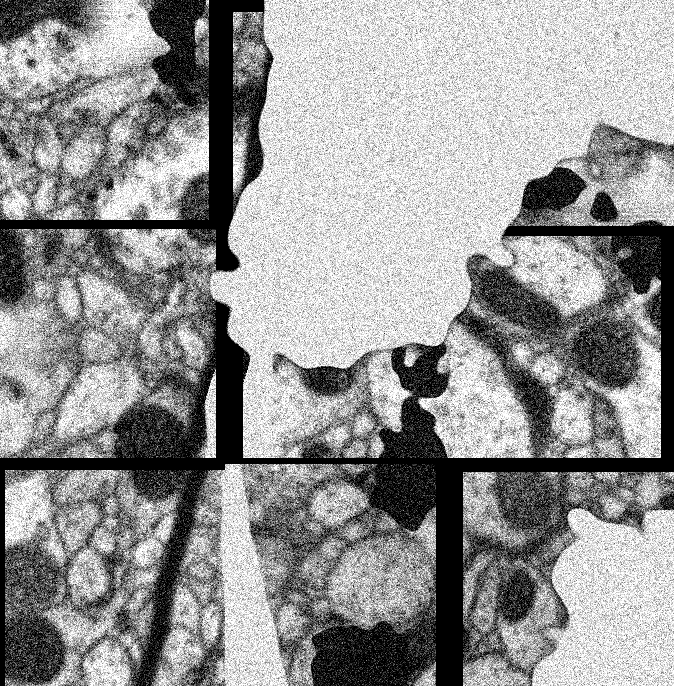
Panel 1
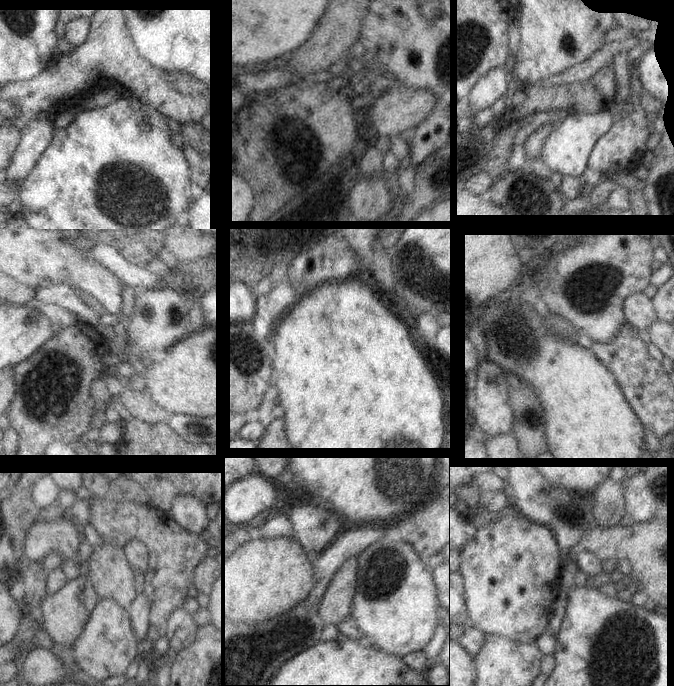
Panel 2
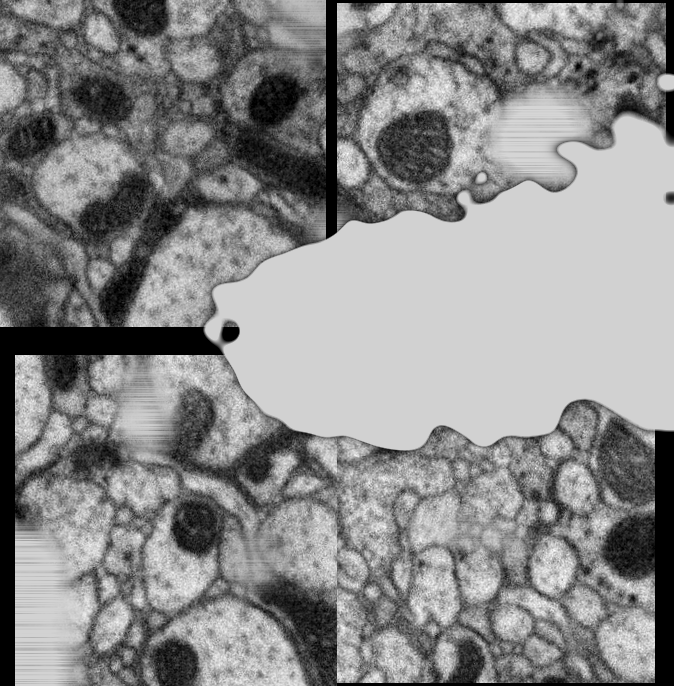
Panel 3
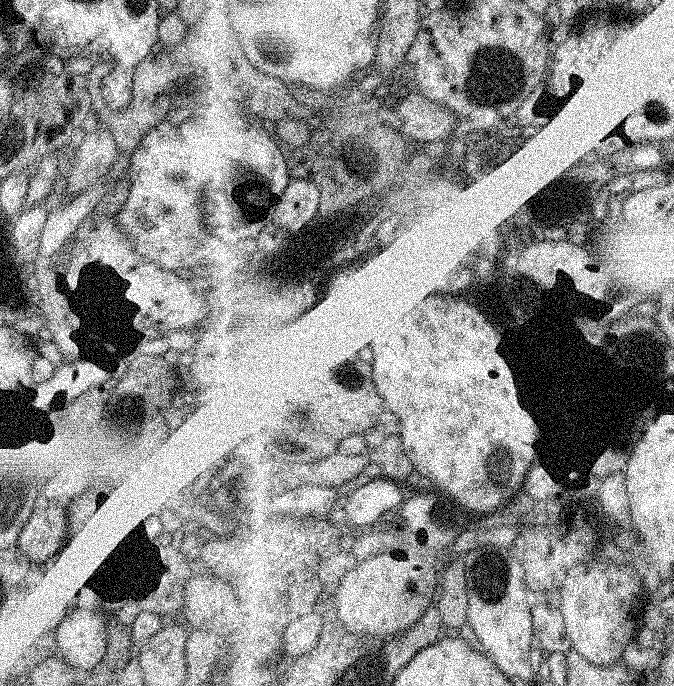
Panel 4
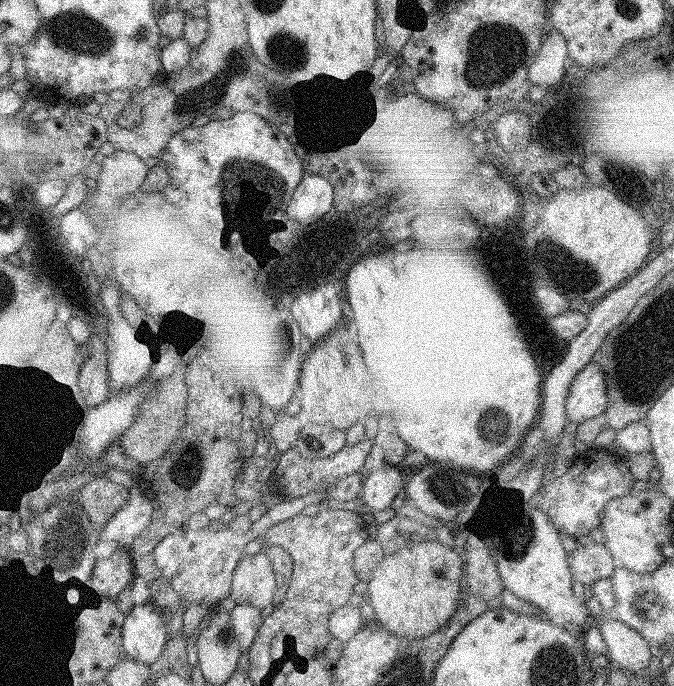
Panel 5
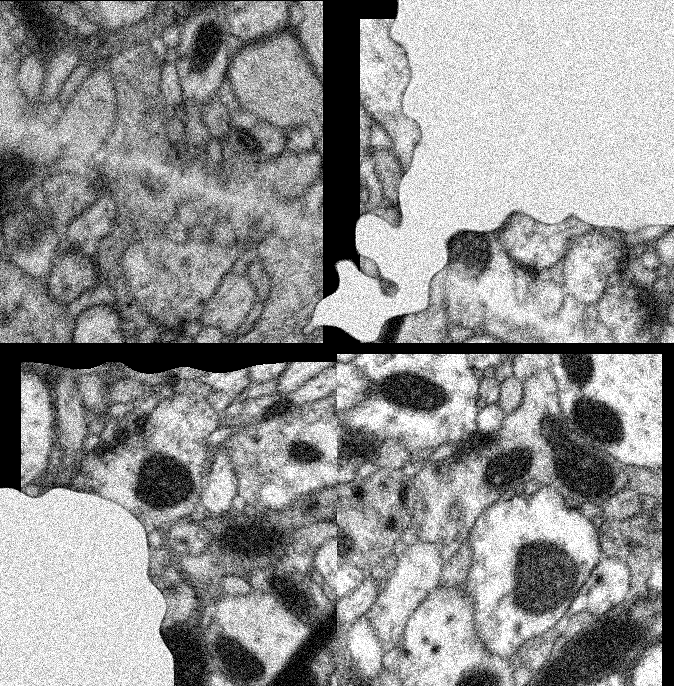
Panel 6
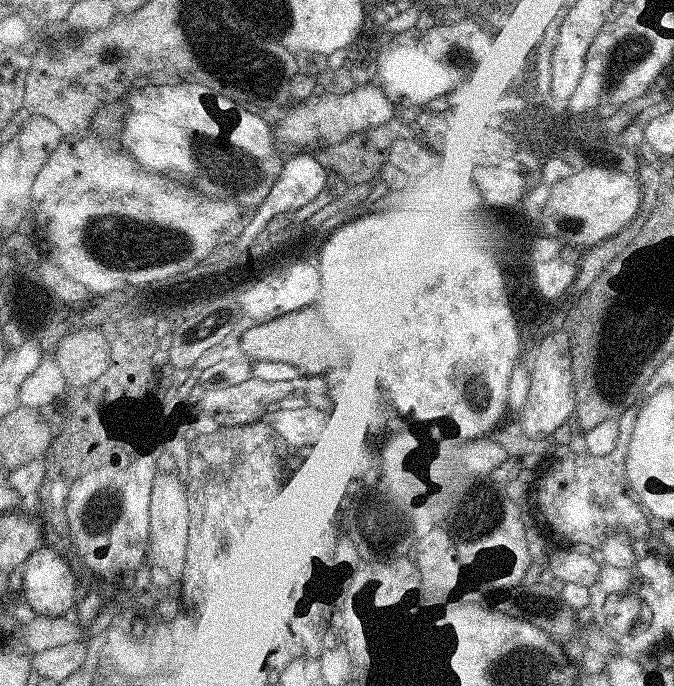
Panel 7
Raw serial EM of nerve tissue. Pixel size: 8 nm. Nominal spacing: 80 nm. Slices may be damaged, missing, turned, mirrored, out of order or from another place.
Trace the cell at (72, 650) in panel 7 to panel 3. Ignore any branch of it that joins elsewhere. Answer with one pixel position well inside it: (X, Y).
(509, 624)

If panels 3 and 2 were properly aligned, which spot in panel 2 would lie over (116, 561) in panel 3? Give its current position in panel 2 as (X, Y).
(459, 612)

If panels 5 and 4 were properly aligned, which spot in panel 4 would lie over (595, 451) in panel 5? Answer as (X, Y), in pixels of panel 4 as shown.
(577, 501)

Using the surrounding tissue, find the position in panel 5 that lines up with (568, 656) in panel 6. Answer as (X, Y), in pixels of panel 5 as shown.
(286, 261)

